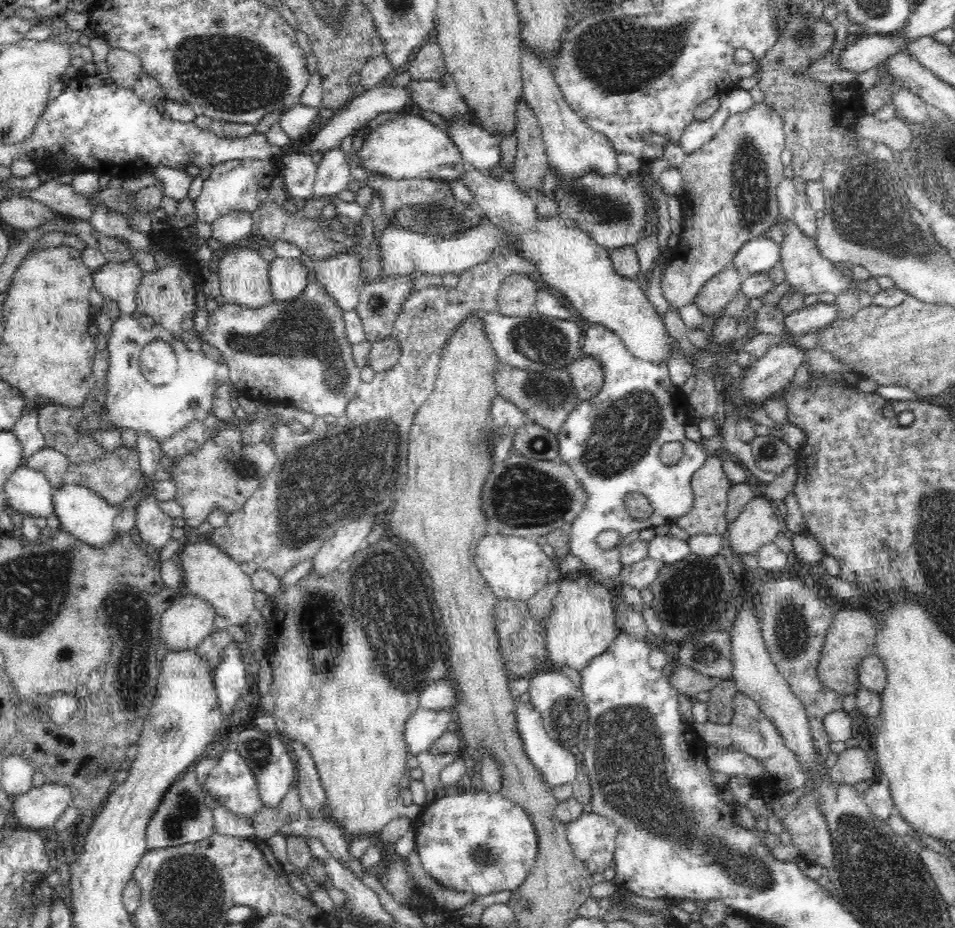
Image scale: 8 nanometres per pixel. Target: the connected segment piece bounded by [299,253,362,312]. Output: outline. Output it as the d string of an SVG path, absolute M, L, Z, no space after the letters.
M302 253L299 261L307 268L312 269L320 287L340 306L342 312L356 308L360 292L356 290L356 282L360 282L360 253L340 253L332 258L315 260L306 253Z

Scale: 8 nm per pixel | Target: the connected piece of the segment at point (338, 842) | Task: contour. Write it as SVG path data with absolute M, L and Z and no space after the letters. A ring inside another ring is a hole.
M302 807L298 819L284 824L279 831L286 837L298 834L320 839L332 858L336 858L342 864L350 862L350 839L344 829L328 815L324 818L310 818L307 808Z

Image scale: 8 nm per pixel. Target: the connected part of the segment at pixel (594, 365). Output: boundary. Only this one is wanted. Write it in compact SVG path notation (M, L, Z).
M583 354L566 368L572 377L573 392L576 393L578 402L587 401L598 394L604 384L604 369L596 359Z

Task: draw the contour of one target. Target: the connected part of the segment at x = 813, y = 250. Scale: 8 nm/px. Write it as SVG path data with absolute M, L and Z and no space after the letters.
M780 218L780 226L785 234L781 242L780 261L785 272L785 280L788 284L791 284L794 290L802 292L805 296L830 293L838 297L842 292L846 292L848 288L851 288L853 290L852 295L859 297L858 286L852 283L840 269L834 267L832 262L823 258L819 253L816 238L802 234L802 231L796 226L792 218L790 220Z

